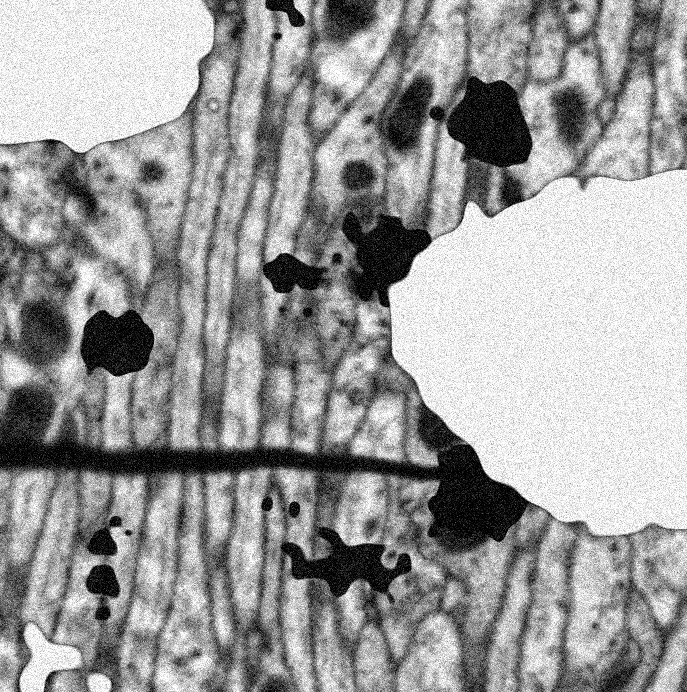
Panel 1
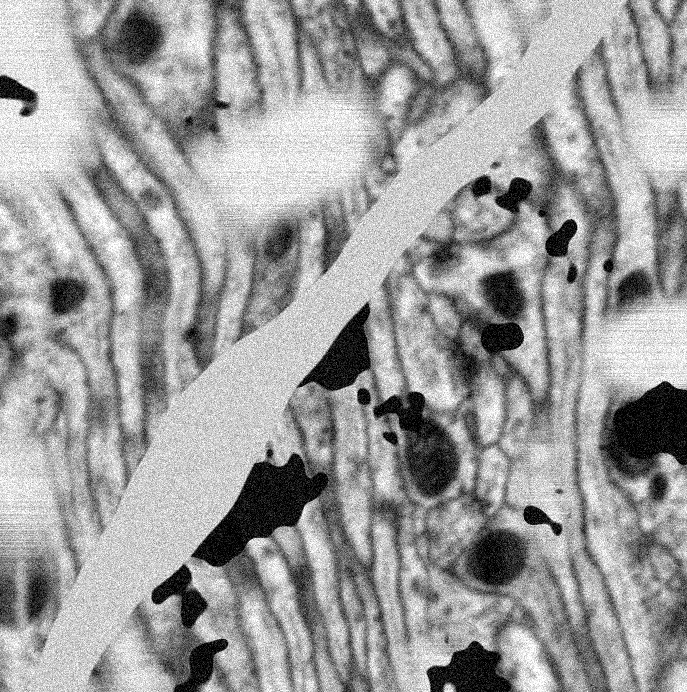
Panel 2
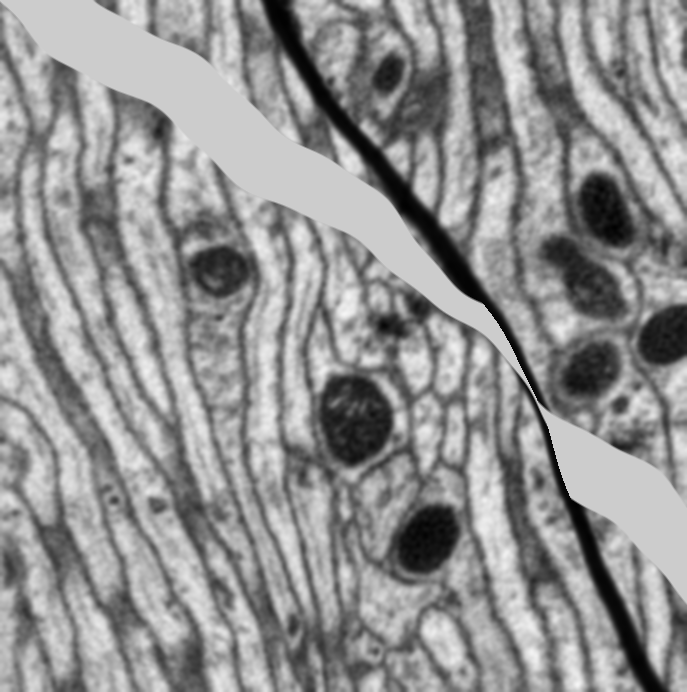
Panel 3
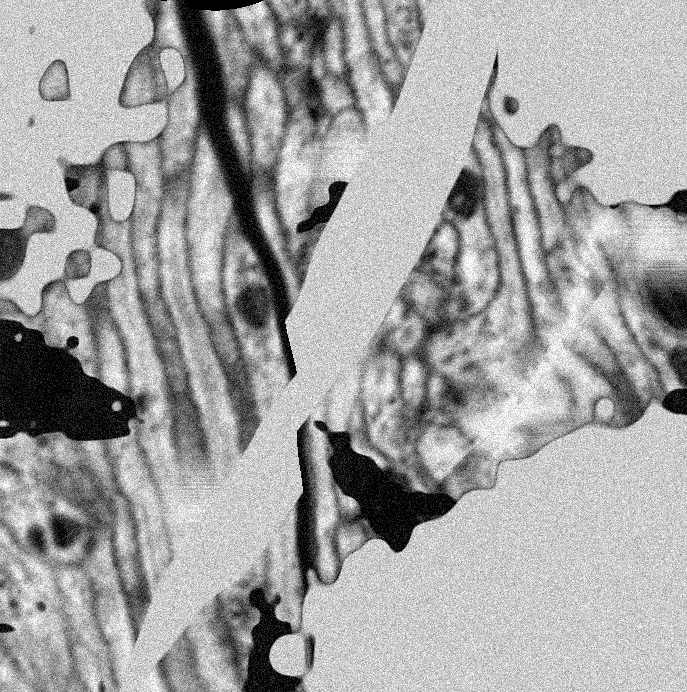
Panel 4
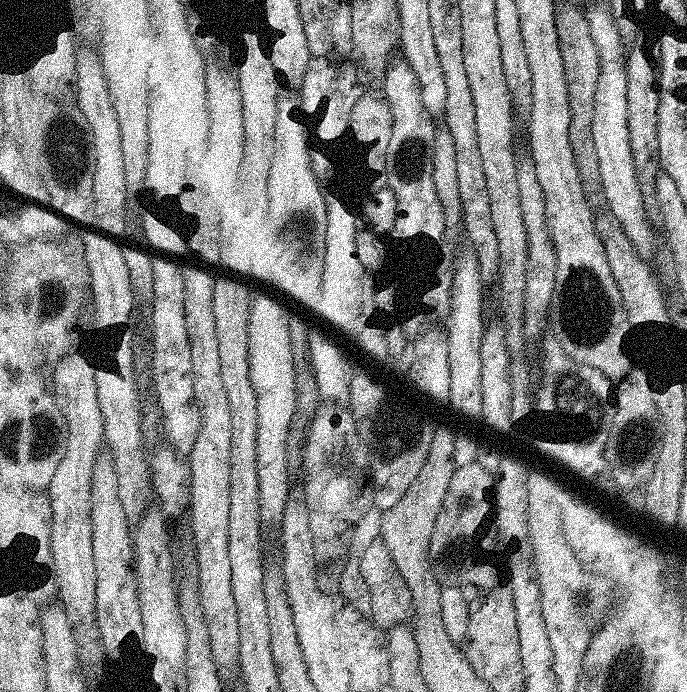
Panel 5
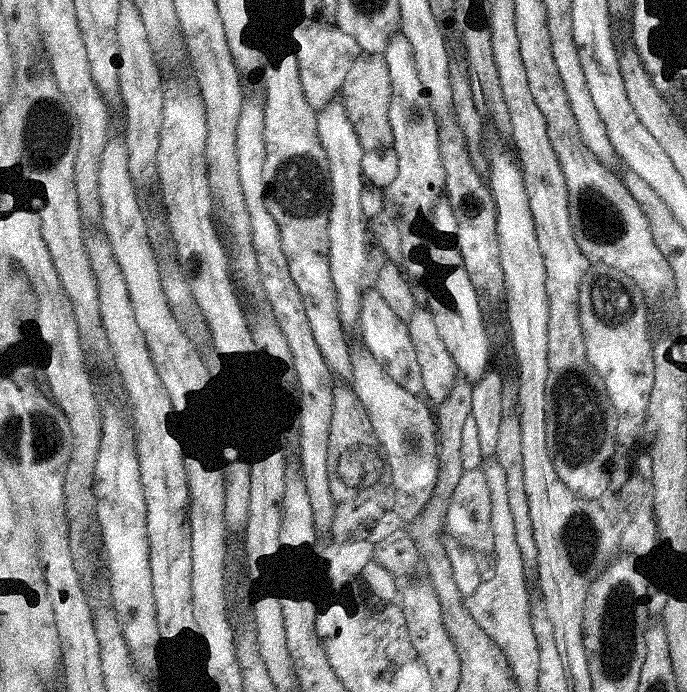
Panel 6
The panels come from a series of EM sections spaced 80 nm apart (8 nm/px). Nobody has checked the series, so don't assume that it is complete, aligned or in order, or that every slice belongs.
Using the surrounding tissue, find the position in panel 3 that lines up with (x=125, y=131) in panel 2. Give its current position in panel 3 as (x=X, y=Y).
(x=81, y=147)

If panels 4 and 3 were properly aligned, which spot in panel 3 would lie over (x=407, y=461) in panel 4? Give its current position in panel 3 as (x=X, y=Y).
(x=380, y=365)

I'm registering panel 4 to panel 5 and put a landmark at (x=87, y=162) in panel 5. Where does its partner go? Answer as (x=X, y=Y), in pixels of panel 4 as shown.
(x=96, y=188)

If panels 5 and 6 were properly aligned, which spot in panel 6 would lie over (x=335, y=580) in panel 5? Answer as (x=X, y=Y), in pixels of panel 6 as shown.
(x=355, y=566)

